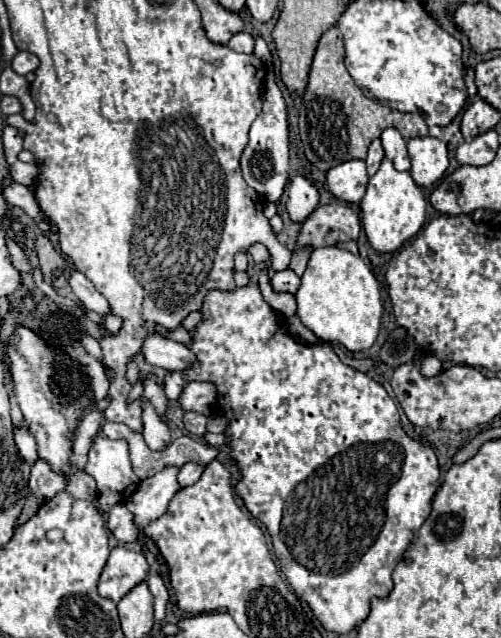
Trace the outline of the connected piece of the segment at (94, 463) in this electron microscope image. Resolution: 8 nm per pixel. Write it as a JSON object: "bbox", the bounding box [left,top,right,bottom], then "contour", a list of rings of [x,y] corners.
{"bbox":[85,435,137,513],"contour":[[[95,435],[91,439],[91,449],[89,449],[89,461],[85,465],[85,473],[89,473],[97,481],[97,505],[103,513],[109,513],[109,509],[121,501],[127,501],[129,495],[137,489],[137,475],[133,475],[131,461],[129,461],[129,449],[125,441],[113,441],[101,435]]]}

